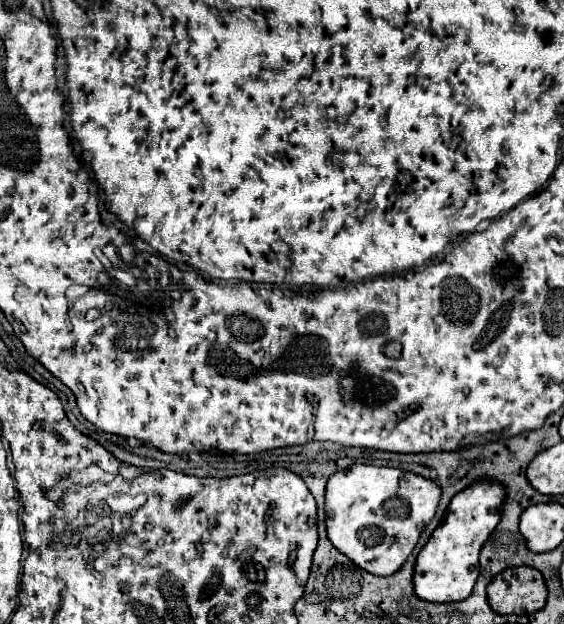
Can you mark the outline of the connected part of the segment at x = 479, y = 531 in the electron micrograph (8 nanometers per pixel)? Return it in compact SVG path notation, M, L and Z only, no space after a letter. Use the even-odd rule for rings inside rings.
M479 481L453 497L443 515L443 525L431 533L427 545L417 555L413 587L419 599L429 603L457 603L471 595L479 577L479 551L499 523L503 495L505 491L499 483Z

